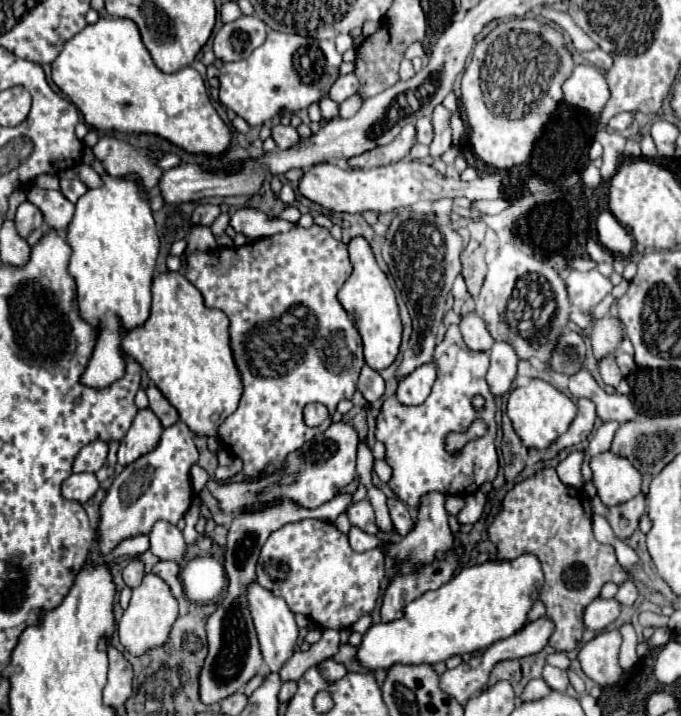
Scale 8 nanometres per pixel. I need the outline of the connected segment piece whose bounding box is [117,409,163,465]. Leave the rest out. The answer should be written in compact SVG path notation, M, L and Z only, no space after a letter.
M139 409L127 435L121 439L119 445L119 463L129 465L141 455L155 449L163 433L163 425L151 409Z

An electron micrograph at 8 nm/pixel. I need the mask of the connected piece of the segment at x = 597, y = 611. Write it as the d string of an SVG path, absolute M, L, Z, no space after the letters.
M597 597L595 601L591 601L591 605L587 605L583 623L587 629L603 631L609 623L613 623L619 617L619 613L621 613L621 605L617 599Z

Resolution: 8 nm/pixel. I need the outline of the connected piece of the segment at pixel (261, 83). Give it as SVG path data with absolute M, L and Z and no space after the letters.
M269 31L265 43L257 47L247 59L223 65L219 75L219 81L221 81L219 101L227 105L231 111L235 111L239 117L247 119L247 123L253 127L271 123L275 117L281 115L281 111L295 113L299 109L307 109L311 103L319 103L323 97L327 97L327 89L331 89L331 85L339 77L341 55L337 53L333 41L317 41L325 57L325 67L321 73L305 71L305 81L301 81L301 75L295 69L293 57L297 49L301 45L305 47L307 43L311 43L311 39L307 37Z

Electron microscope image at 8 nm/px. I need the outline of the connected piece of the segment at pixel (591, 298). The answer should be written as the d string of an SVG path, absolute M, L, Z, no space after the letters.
M597 269L593 271L571 271L565 279L569 299L573 307L581 311L593 311L593 307L613 289L613 283L603 277Z

